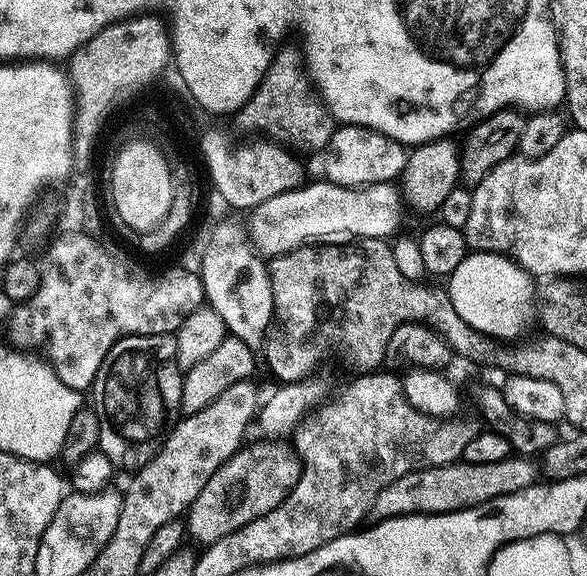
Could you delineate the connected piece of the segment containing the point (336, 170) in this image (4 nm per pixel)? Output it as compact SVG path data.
M340 124L322 150L323 156L323 175L328 183L341 184L347 188L365 188L368 184L387 184L395 181L408 161L405 145L361 124Z

